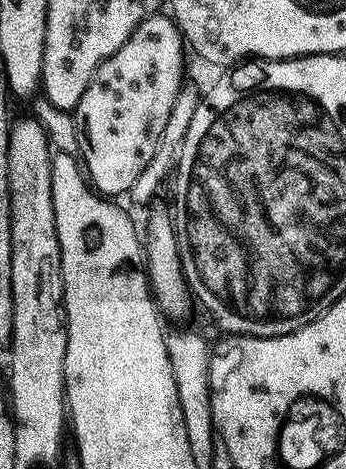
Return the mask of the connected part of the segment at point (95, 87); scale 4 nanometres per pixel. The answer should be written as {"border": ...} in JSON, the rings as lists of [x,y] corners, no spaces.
{"border":[[[147,17],[146,21],[140,23],[124,48],[120,48],[116,56],[109,58],[99,68],[90,82],[88,92],[84,92],[84,100],[80,100],[78,109],[72,114],[78,125],[77,153],[80,155],[81,165],[93,189],[111,200],[121,199],[121,194],[122,197],[129,195],[136,180],[140,180],[140,176],[144,174],[144,168],[152,164],[164,136],[164,128],[168,128],[168,120],[172,118],[172,108],[176,108],[176,100],[184,89],[182,77],[186,74],[188,50],[181,31],[173,17],[154,17]]]}

